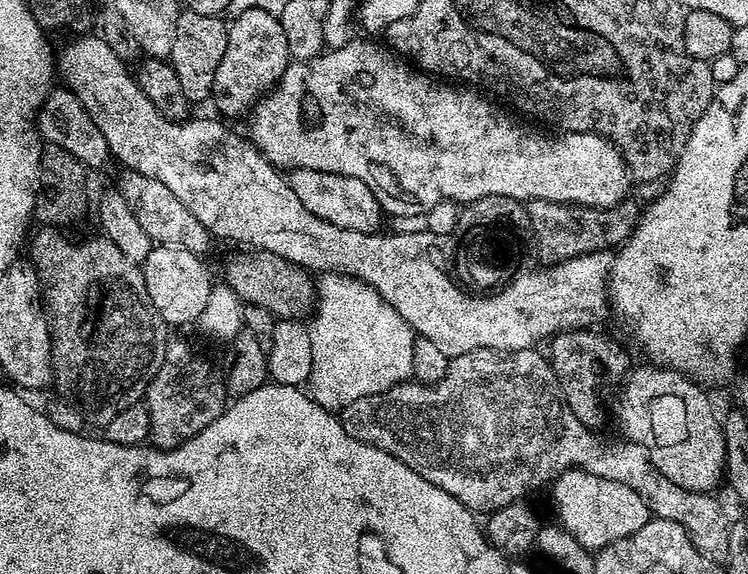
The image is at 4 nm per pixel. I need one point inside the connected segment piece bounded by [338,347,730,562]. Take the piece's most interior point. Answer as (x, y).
(497, 425)

